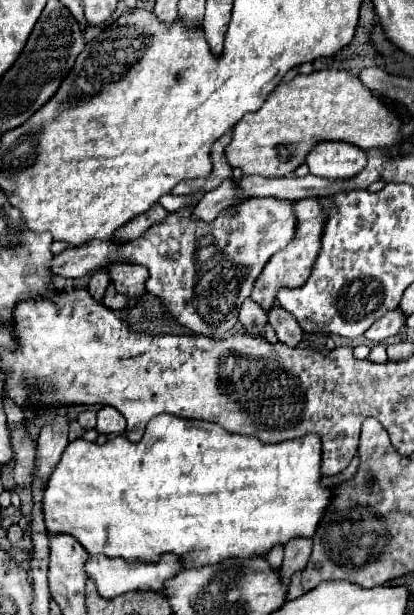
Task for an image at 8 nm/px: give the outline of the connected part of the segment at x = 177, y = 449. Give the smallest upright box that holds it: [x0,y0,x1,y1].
[44,415,332,567]

